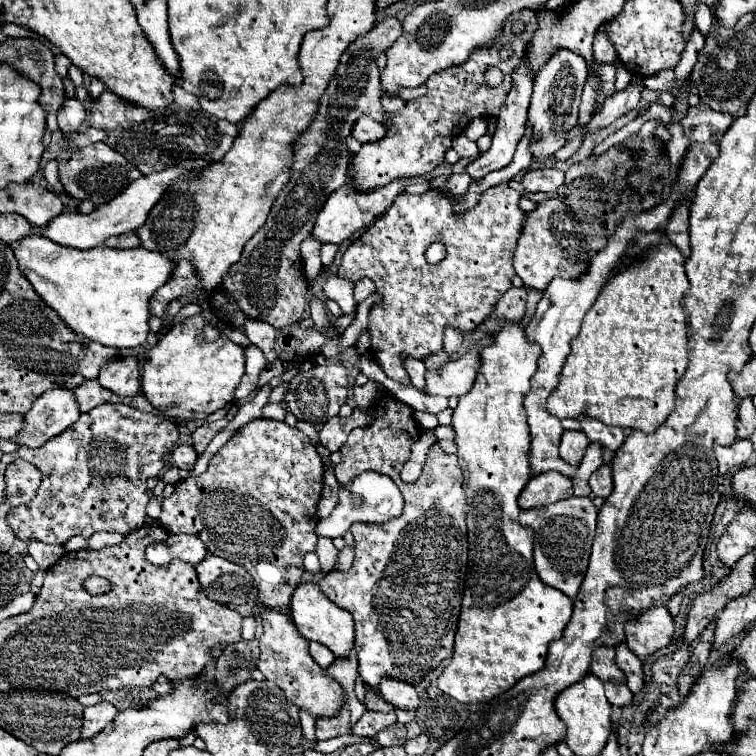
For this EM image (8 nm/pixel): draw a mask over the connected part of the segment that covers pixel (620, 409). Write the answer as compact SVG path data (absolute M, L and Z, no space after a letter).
M659 231L659 245L635 257L629 265L621 265L615 275L605 283L595 305L587 311L581 333L571 341L571 353L559 373L559 383L547 399L547 409L563 417L591 415L607 425L655 431L671 413L675 401L675 387L683 379L687 367L687 317L681 305L689 281L685 277L685 257L681 251Z

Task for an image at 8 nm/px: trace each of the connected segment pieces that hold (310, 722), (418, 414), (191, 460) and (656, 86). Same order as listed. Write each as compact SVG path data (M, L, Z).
M301 709L301 727L303 727L303 737L313 741L315 739L315 717L307 713L307 709Z
M415 411L415 421L423 429L435 429L439 425L437 423L437 417L433 413L427 413L427 411Z
M179 445L171 453L171 463L179 469L191 469L197 461L197 453L191 445Z
M659 71L659 75L651 75L645 79L645 87L651 91L669 91L673 85L673 71Z

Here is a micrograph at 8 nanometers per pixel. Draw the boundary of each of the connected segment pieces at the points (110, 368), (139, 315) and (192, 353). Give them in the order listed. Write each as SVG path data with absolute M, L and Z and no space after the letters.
M117 355L101 367L99 383L121 397L135 397L139 393L139 377L139 359L135 355Z
M43 235L23 237L13 251L21 273L35 287L35 293L45 301L47 307L51 307L63 319L63 323L73 333L115 349L133 349L147 339L149 299L171 277L171 267L175 267L175 263L171 263L169 259L163 259L157 253L147 251L143 247L135 247L135 249L93 247L81 251L81 249L63 247Z
M203 315L187 317L181 323L175 323L169 333L163 333L157 345L147 351L141 391L151 405L169 417L203 421L209 413L223 409L235 399L233 391L245 371L245 349L231 339L225 339L221 333L215 341L205 339L205 325L209 325L209 321L203 319Z

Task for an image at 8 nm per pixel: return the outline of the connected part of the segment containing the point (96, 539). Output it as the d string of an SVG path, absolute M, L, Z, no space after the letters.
M93 533L89 537L89 549L103 549L103 547L119 545L121 541L123 541L123 537L117 533Z

